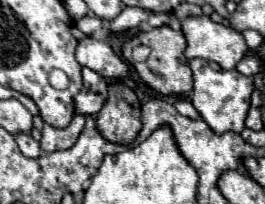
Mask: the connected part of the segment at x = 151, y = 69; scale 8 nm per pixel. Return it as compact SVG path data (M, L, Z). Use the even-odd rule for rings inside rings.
M156 27L152 31L148 31L150 39L148 39L148 47L150 47L150 55L146 61L136 61L132 57L134 49L136 47L144 47L146 45L146 39L144 39L146 33L138 33L136 37L132 37L126 47L124 47L124 57L128 63L132 63L138 71L138 75L142 77L142 81L162 93L162 95L188 95L192 91L192 73L190 73L190 67L188 67L188 59L184 57L184 47L186 47L186 39L180 31L172 31L170 27Z

